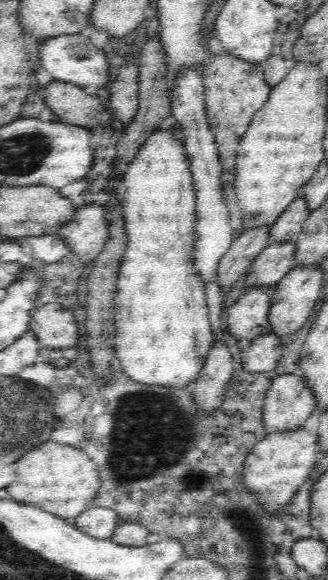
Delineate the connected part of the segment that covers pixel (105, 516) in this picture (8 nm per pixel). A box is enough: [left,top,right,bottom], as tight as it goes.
[72,506,123,539]

